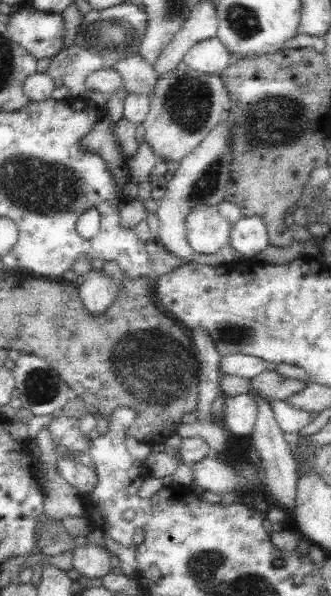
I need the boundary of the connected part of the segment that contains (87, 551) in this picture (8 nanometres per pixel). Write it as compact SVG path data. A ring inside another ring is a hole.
M80 541L73 551L71 567L87 579L102 577L112 571L110 552Z

